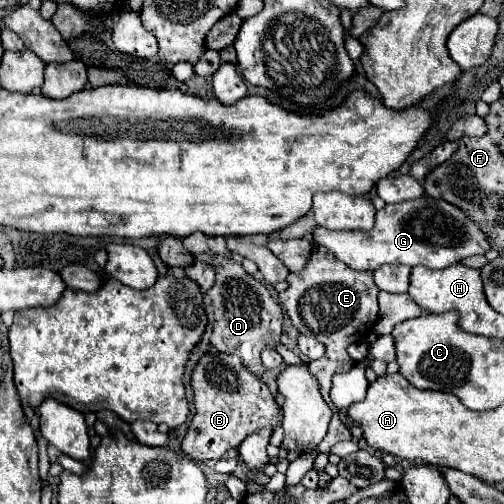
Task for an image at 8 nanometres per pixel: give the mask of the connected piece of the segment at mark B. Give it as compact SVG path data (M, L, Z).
M202 354L202 358L196 362L194 372L190 376L192 392L194 392L194 408L196 414L192 422L188 424L188 432L182 438L180 450L192 458L192 460L220 460L230 448L236 448L244 436L260 430L260 428L274 428L278 426L278 416L280 416L280 406L276 404L270 388L264 384L264 380L256 374L252 374L238 356L234 354Z

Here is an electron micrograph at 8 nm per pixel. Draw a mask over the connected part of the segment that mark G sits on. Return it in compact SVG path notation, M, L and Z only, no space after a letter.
M428 194L406 200L398 204L386 204L382 210L376 212L376 224L370 230L356 230L356 232L336 232L328 228L316 226L312 230L312 244L328 248L338 260L348 264L354 270L376 270L382 264L408 264L408 266L426 266L426 268L446 268L452 264L458 264L460 260L474 256L474 254L486 254L490 250L486 234L472 224L472 220L456 206L448 204L446 200L430 198Z

